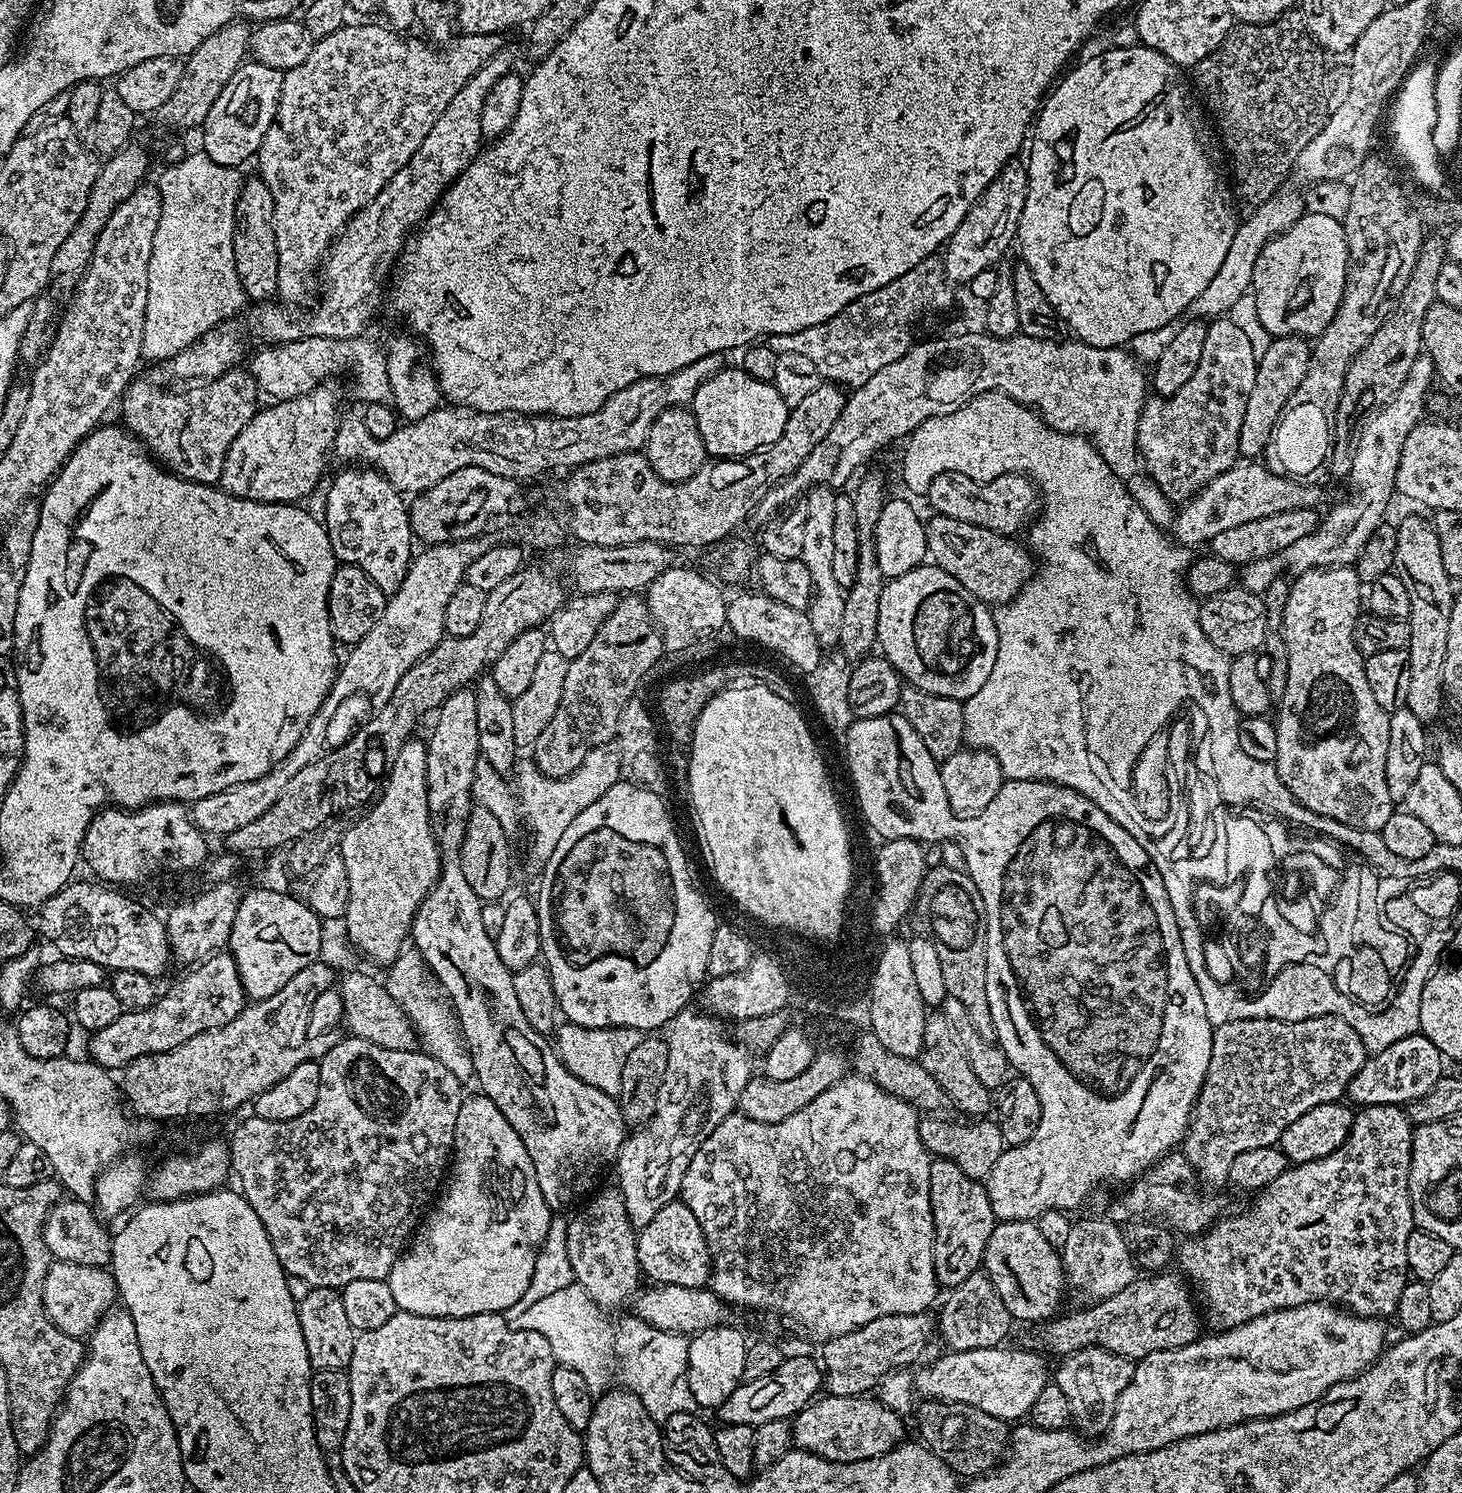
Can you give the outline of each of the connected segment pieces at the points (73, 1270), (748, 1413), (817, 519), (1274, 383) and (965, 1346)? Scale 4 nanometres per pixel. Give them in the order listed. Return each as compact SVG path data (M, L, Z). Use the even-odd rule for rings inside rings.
M55 1259L49 1263L46 1282L42 1286L42 1302L44 1313L58 1330L77 1338L87 1337L104 1315L113 1311L117 1300L116 1279L107 1267L95 1268Z
M789 1355L774 1370L774 1374L766 1374L766 1378L744 1380L722 1402L718 1409L721 1425L733 1424L734 1426L750 1426L757 1428L762 1422L776 1422L778 1420L791 1421L807 1404L821 1395L824 1374L819 1363L816 1364L808 1356Z
M813 486L808 489L806 499L802 506L806 510L806 522L802 526L803 545L800 561L810 570L810 582L812 583L812 601L808 603L806 615L814 634L818 638L821 649L832 650L840 643L840 627L842 626L842 610L844 609L845 589L838 586L837 580L834 579L834 569L832 555L834 555L834 502L837 493L828 486Z
M1277 336L1267 341L1264 352L1259 353L1254 374L1254 387L1246 398L1246 414L1242 414L1240 431L1240 455L1244 458L1260 458L1272 443L1272 435L1280 415L1284 413L1290 394L1298 390L1302 378L1306 378L1306 366L1312 357L1309 341L1302 336Z
M981 1270L970 1274L966 1282L951 1289L948 1296L939 1305L938 1336L948 1343L947 1347L954 1352L969 1352L983 1348L999 1348L1005 1343L1008 1331L1014 1327L1010 1310L1006 1310L1006 1302L998 1298L998 1290L994 1290L994 1282L990 1282L988 1273Z

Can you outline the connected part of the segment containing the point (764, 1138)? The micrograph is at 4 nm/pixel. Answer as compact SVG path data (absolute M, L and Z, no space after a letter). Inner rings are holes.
M859 1074L843 1076L834 1082L834 1086L822 1090L822 1094L818 1094L818 1098L814 1098L808 1106L802 1106L798 1114L790 1114L790 1118L782 1122L763 1124L743 1114L727 1116L716 1127L714 1134L710 1134L706 1142L698 1146L698 1154L690 1158L690 1167L686 1170L686 1178L682 1178L679 1194L679 1199L690 1206L690 1210L694 1210L694 1218L698 1218L698 1226L702 1226L702 1234L708 1243L708 1253L712 1259L711 1291L729 1306L737 1304L740 1308L777 1312L780 1316L792 1318L794 1323L812 1332L817 1342L833 1340L835 1336L866 1326L866 1322L874 1322L874 1318L928 1312L931 1304L937 1303L938 1285L932 1253L934 1218L930 1206L930 1157L922 1146L919 1125L920 1116L911 1104L882 1090L871 1078Z

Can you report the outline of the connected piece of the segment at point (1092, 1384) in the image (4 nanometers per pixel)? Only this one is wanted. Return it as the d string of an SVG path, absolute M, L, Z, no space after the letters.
M1083 1348L1063 1357L1059 1364L1060 1369L1057 1372L1055 1369L1054 1372L1054 1382L1060 1387L1062 1394L1066 1394L1066 1402L1070 1402L1071 1423L1085 1437L1099 1438L1103 1436L1114 1418L1118 1398L1122 1394L1122 1390L1126 1390L1126 1386L1134 1374L1135 1363L1110 1350Z

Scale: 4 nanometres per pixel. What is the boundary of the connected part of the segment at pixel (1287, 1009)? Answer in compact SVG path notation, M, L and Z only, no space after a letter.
M1431 938L1423 940L1423 947L1420 953L1423 959L1414 966L1409 966L1408 981L1403 986L1400 997L1392 1000L1390 1010L1382 1016L1366 1016L1366 1012L1358 1006L1354 1006L1350 1000L1350 980L1352 980L1353 963L1343 965L1340 958L1336 956L1334 950L1330 950L1330 956L1326 952L1322 952L1322 962L1316 962L1316 974L1298 974L1302 970L1290 970L1284 976L1272 976L1272 986L1258 992L1258 994L1237 994L1224 991L1219 982L1214 984L1203 984L1198 982L1198 990L1202 990L1202 1002L1206 1006L1206 1018L1210 1018L1213 1026L1217 1024L1225 1024L1226 1022L1238 1022L1239 1020L1305 1020L1306 1018L1314 1018L1315 1016L1337 1016L1346 1022L1350 1022L1350 1026L1354 1026L1354 1030L1358 1030L1358 1038L1362 1038L1364 1048L1368 1053L1381 1052L1386 1050L1386 1046L1394 1046L1394 1042L1402 1042L1402 1038L1414 1036L1420 1032L1420 1003L1422 1002L1422 990L1426 986L1429 976L1432 974L1434 967L1433 961L1429 961L1428 957L1436 956L1445 951L1446 945L1442 942L1436 942Z

